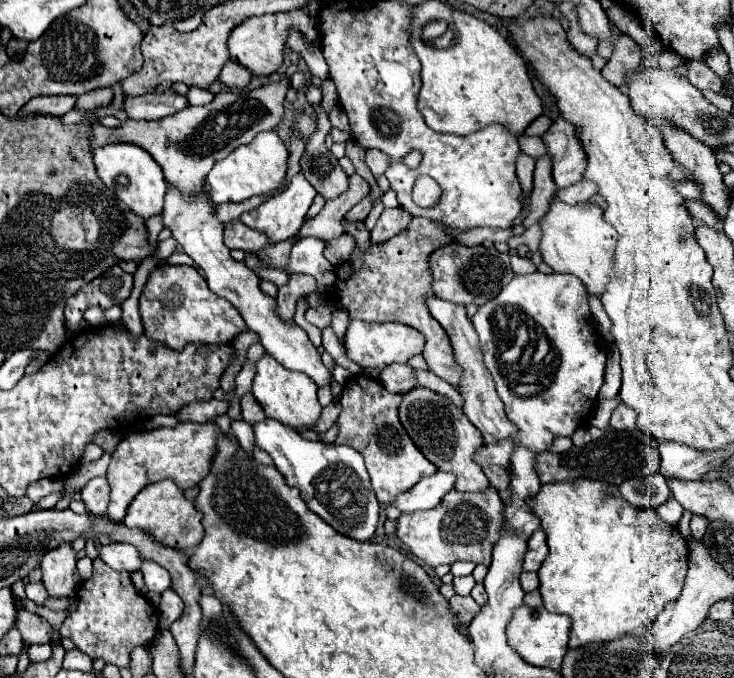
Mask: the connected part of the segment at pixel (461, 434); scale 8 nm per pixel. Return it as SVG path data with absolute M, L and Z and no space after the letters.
M414 388L404 394L404 402L400 404L400 422L406 428L412 442L418 450L436 464L442 472L452 472L456 476L454 488L460 492L478 492L488 488L488 478L482 468L474 462L474 454L484 444L478 428L470 424L462 410L458 410L446 396L440 396L428 388Z

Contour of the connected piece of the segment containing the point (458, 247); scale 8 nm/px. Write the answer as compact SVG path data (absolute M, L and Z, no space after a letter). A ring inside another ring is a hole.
M446 244L438 250L434 250L428 258L428 266L432 270L432 290L436 296L442 296L444 300L456 302L456 304L486 304L498 292L514 278L510 270L510 256L508 252L498 252L496 248L486 248L486 246L464 246L464 244ZM450 256L452 262L442 262L442 258Z

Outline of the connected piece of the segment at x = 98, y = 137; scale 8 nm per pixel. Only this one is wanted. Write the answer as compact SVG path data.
M270 82L256 90L220 92L204 106L186 106L174 116L160 120L128 120L118 128L106 128L100 122L92 124L90 150L114 142L128 142L144 148L162 166L164 178L182 192L184 200L196 200L204 194L204 178L214 162L226 158L234 148L250 142L258 132L274 130L284 114L286 82Z

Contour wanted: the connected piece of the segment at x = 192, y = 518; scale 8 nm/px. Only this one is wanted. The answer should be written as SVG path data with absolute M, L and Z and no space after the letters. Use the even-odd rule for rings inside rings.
M160 480L146 486L130 504L124 524L128 528L142 528L150 532L150 536L154 536L160 544L178 550L194 550L204 538L202 512L196 510L194 502L184 496L184 492L176 486L174 480Z

